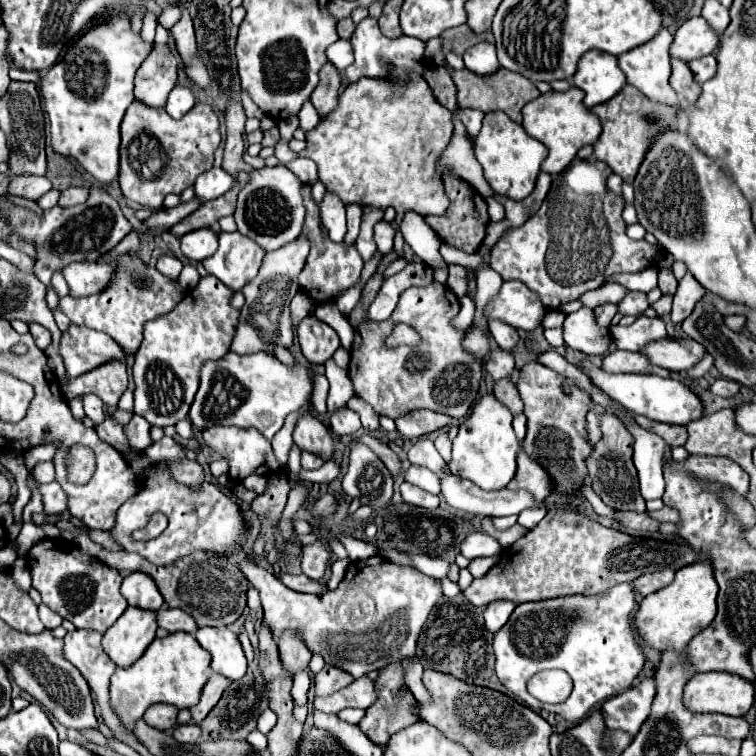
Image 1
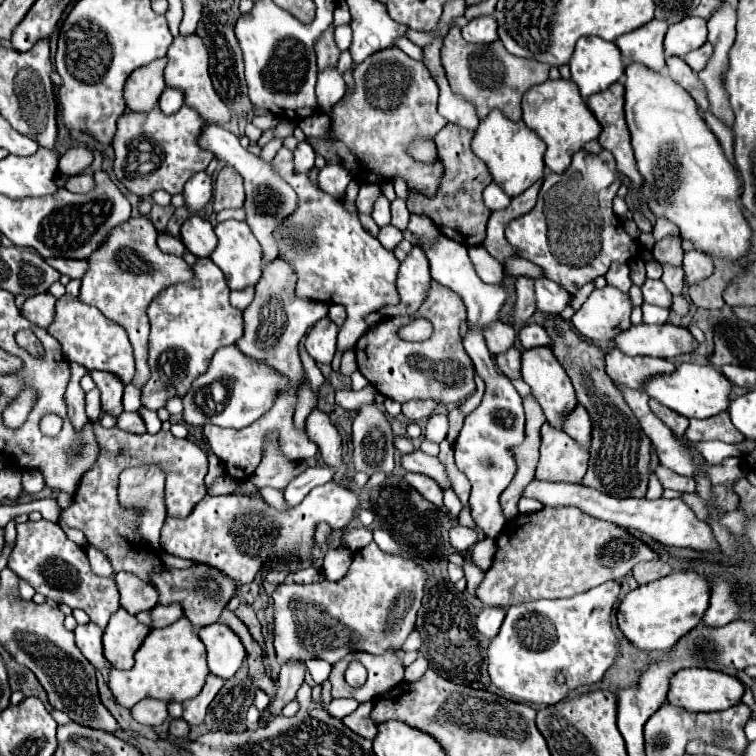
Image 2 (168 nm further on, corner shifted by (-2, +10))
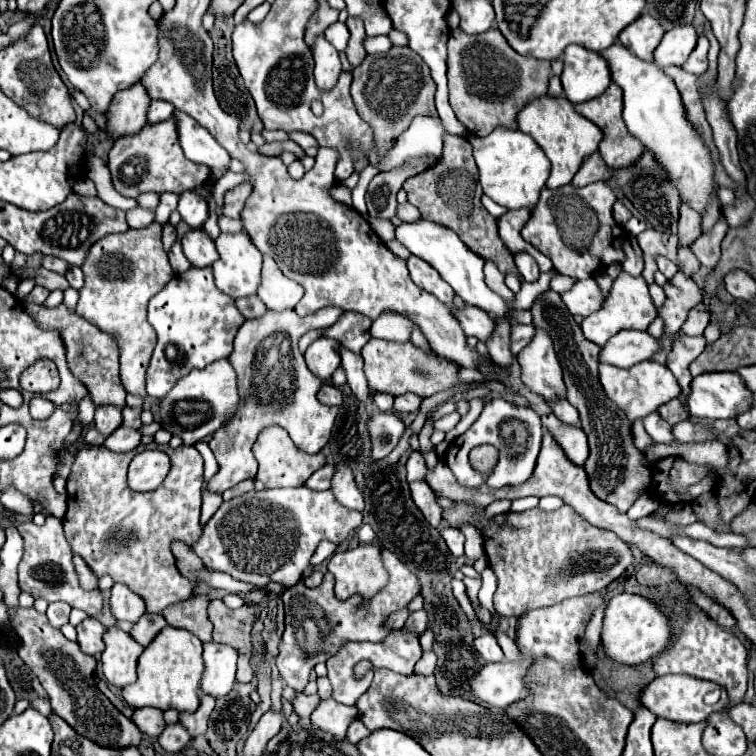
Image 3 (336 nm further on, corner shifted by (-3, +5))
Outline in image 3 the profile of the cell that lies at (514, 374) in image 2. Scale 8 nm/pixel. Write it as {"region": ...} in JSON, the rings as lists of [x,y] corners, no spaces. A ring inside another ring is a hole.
{"region":[[[499,317],[499,319],[495,319],[495,329],[493,329],[491,337],[485,341],[491,361],[503,369],[511,367],[511,363],[513,363],[513,355],[509,351],[509,329],[511,329],[509,321],[505,317]]]}

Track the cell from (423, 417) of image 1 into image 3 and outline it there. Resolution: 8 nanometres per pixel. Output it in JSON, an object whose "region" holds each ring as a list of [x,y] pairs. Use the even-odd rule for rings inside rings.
{"region":[[[405,393],[405,395],[395,397],[395,411],[415,413],[419,409],[419,405],[421,405],[421,399],[415,393]]]}

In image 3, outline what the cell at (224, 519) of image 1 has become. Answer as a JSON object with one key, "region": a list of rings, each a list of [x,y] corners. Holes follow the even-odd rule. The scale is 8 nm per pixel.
{"region":[[[303,485],[295,489],[249,491],[219,507],[203,527],[201,539],[195,543],[195,553],[207,569],[227,573],[239,581],[255,585],[277,581],[293,587],[303,579],[319,541],[327,539],[339,545],[361,523],[363,515],[343,507],[331,489],[313,491]]]}

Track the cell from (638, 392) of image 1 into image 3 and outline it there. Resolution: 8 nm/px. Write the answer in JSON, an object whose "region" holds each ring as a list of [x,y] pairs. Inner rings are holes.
{"region":[[[739,373],[697,375],[687,397],[687,407],[695,417],[731,419],[751,409],[753,393]]]}

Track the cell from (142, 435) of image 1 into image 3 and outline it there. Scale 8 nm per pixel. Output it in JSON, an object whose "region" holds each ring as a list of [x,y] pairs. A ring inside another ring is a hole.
{"region":[[[119,427],[119,429],[115,429],[115,433],[111,433],[111,437],[105,439],[103,445],[111,451],[123,453],[123,451],[133,451],[139,445],[139,441],[141,441],[141,435],[135,429]]]}

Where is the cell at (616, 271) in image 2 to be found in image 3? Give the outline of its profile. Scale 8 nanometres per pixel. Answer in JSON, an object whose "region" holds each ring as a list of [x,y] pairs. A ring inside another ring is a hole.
{"region":[[[635,237],[627,239],[623,243],[623,251],[625,251],[623,269],[627,269],[627,273],[641,275],[641,271],[643,271],[643,253],[641,253],[641,247],[637,245],[637,239]]]}

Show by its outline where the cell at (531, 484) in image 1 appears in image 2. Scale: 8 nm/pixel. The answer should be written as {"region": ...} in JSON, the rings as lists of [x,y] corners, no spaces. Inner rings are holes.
{"region":[[[544,424],[540,430],[540,462],[536,468],[538,480],[582,484],[588,466],[588,452],[578,446],[566,432]]]}

